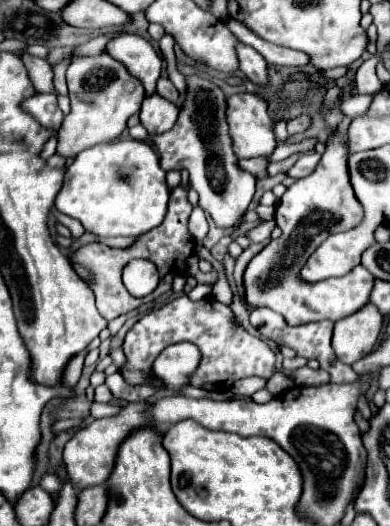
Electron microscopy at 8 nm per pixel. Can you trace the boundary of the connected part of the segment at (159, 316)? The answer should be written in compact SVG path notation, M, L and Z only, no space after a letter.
M186 294L172 300L170 304L142 316L126 334L124 338L124 356L126 366L122 370L124 378L130 384L149 384L156 377L152 364L160 350L164 350L170 344L178 342L192 342L200 348L202 360L194 374L190 376L190 384L206 390L220 390L226 392L236 380L246 376L260 376L264 380L272 378L276 374L276 354L274 350L260 340L258 336L248 334L240 324L236 324L232 310L226 304L220 304L218 300L202 298L198 302L192 302Z

